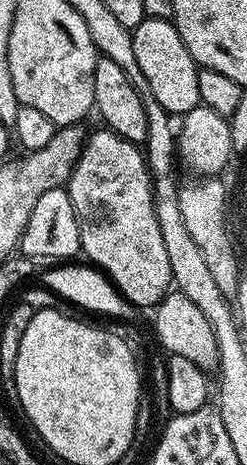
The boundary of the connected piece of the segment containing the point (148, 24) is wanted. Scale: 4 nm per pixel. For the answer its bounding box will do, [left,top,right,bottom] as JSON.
[131,18,200,116]

